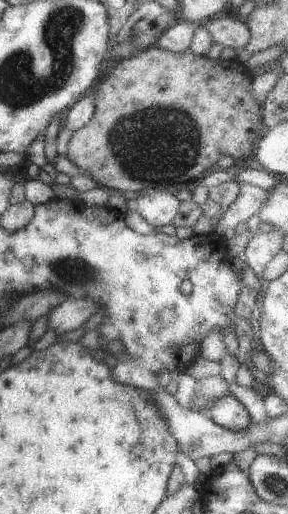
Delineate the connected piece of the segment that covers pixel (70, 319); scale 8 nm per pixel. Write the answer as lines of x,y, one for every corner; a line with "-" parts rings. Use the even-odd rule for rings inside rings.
67,298
48,311
46,331
54,331
60,336
77,329
97,308
96,302
87,298

